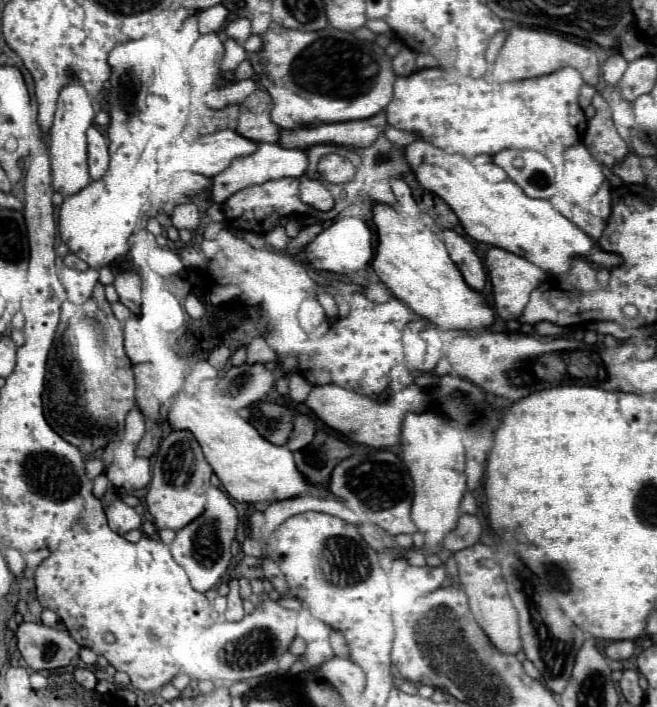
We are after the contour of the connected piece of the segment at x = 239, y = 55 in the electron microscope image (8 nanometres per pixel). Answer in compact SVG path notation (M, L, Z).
M228 39L224 43L226 47L226 53L224 53L224 59L222 59L222 65L220 65L220 73L222 73L222 81L226 83L232 83L234 81L234 69L246 59L246 51L240 43Z

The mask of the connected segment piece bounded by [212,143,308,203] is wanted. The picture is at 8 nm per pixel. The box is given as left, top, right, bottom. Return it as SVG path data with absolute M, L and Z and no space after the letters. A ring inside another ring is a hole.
M262 143L256 153L246 155L242 159L234 159L234 163L230 163L230 167L226 171L218 173L212 179L212 201L224 203L230 195L238 193L240 189L244 189L248 185L266 183L270 179L284 179L284 177L300 179L306 173L306 169L308 169L308 155L304 149L288 149L278 143Z

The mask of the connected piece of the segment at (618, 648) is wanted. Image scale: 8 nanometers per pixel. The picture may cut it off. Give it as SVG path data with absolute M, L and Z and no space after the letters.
M614 641L606 647L606 655L610 659L618 659L618 661L632 657L634 651L636 651L636 641Z

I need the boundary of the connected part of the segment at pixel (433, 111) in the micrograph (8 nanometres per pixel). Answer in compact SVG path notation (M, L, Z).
M564 67L558 69L556 73L544 75L544 77L536 77L536 79L524 79L524 81L512 81L512 83L492 83L492 81L484 81L484 79L472 79L472 77L462 77L458 73L450 73L446 69L422 69L412 73L410 77L398 77L394 83L394 97L386 107L386 115L388 115L388 123L396 129L404 129L404 131L418 131L422 135L422 139L430 141L432 145L440 147L446 153L454 153L454 155L462 155L462 157L476 157L476 155L496 155L498 151L504 149L534 149L546 155L546 159L552 163L554 167L554 185L556 185L556 193L548 199L552 203L552 207L564 215L566 219L570 219L576 227L578 227L578 209L588 211L588 203L594 199L590 197L584 203L572 203L566 199L566 164L563 164L563 153L582 141L584 131L588 127L586 123L586 115L582 111L582 107L578 105L578 93L580 87L584 85L582 75L572 69L572 67Z

